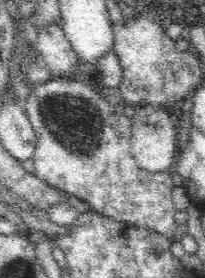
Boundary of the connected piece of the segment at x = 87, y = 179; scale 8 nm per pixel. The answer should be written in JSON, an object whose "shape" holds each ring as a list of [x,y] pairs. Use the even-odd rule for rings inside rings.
{"shape":[[[52,78],[36,86],[25,101],[25,108],[37,139],[32,158],[35,169],[33,176],[36,179],[60,192],[78,197],[105,217],[173,238],[178,224],[174,221],[177,211],[172,201],[175,186],[171,171],[156,174],[139,168],[131,152],[131,118],[110,106],[102,95],[78,78]]]}

